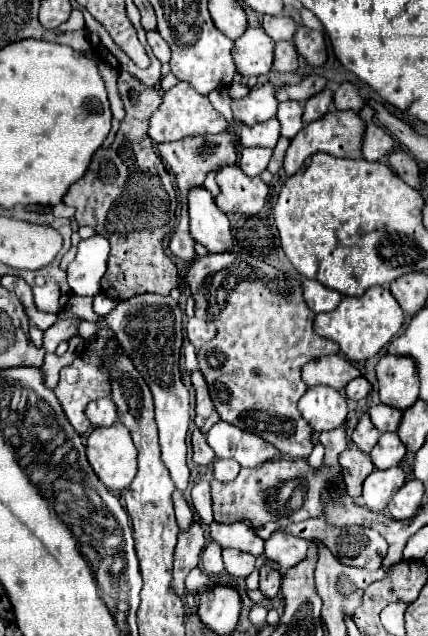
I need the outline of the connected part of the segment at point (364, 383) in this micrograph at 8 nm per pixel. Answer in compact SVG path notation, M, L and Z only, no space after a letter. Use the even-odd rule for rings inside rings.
M356 378L346 386L346 396L352 400L362 400L372 392L372 384L366 378Z

